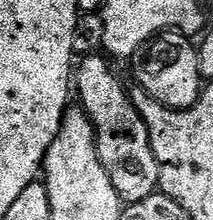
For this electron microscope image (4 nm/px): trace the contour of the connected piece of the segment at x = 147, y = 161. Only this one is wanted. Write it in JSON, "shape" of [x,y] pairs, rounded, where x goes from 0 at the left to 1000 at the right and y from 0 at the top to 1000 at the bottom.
{"shape":[[[455,245],[380,282],[371,268],[347,336],[347,427],[376,441],[371,495],[404,505],[432,550],[451,591],[460,727],[479,727],[479,764],[498,764],[498,800],[516,800],[516,836],[535,836],[535,873],[554,873],[568,923],[685,909],[685,891],[737,877],[751,855],[751,750],[704,673],[685,545],[667,545],[648,491],[629,491],[606,395],[582,395],[559,345],[526,323],[531,286]]]}

